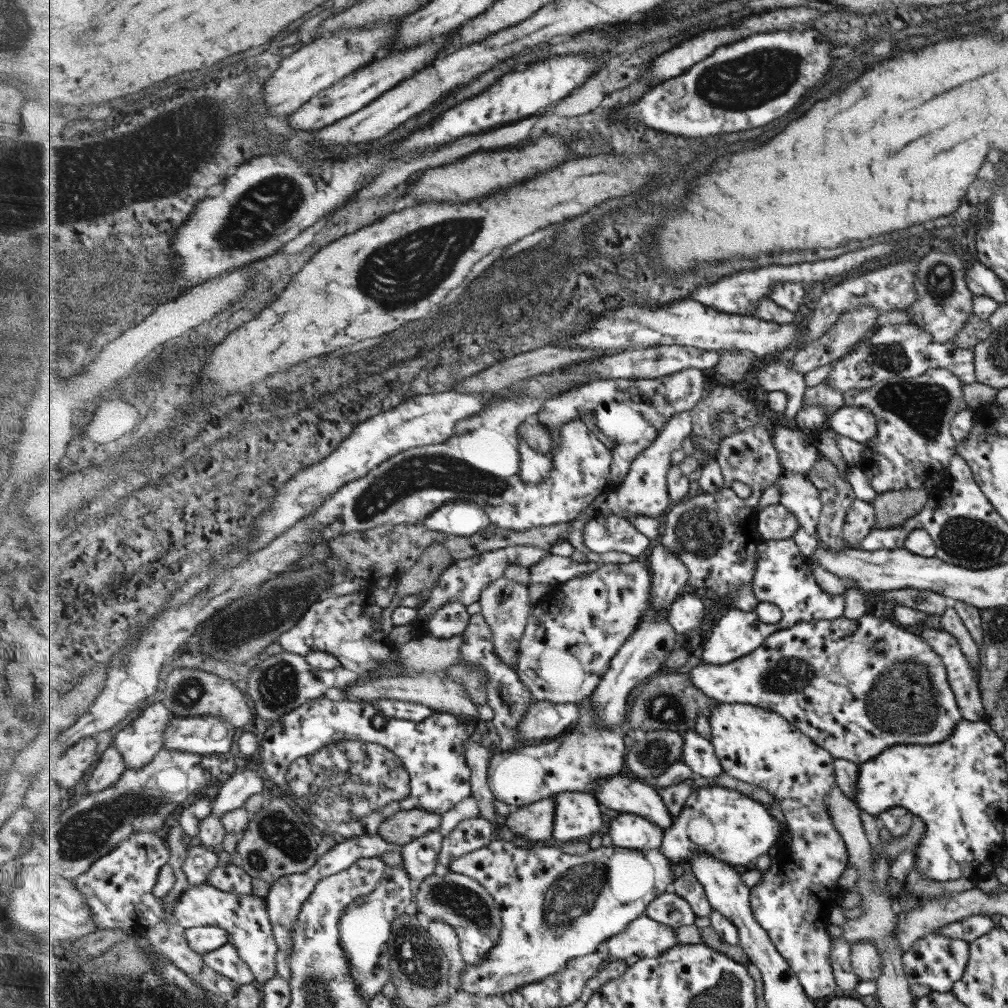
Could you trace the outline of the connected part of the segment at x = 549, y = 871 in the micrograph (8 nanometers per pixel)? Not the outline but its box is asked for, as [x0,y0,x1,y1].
[451,840,676,996]

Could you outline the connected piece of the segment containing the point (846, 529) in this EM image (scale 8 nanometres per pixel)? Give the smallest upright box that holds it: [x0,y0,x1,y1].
[842,499,875,548]

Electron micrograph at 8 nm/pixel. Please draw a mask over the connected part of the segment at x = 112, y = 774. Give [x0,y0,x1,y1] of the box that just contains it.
[86,742,127,794]

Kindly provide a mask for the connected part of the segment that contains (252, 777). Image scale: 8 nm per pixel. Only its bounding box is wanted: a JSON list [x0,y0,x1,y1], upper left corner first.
[211,765,265,818]

